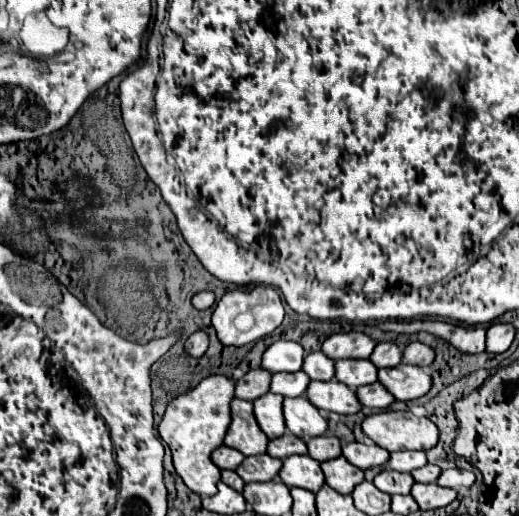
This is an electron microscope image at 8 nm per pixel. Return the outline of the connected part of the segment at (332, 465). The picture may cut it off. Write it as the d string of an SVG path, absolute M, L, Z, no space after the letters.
M345 457L323 461L321 469L325 473L325 483L343 495L351 493L355 485L363 481L363 469L351 465Z

